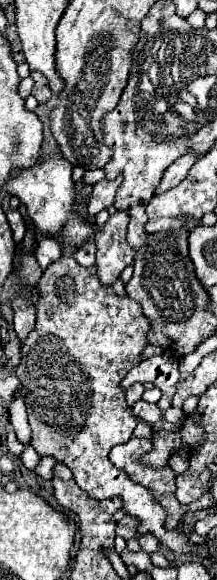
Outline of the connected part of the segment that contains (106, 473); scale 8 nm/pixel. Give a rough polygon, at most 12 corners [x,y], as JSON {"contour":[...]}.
{"contour":[[59,258],[21,348],[31,446],[121,496],[175,552],[151,490],[109,462],[137,418],[121,380],[151,324]]}

